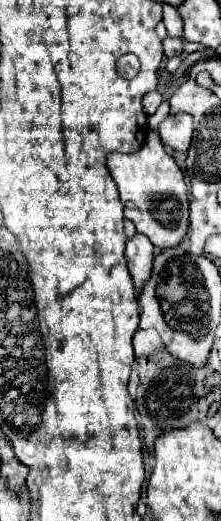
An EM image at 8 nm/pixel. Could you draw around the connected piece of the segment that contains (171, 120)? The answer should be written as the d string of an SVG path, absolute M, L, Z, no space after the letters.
M170 114L164 122L158 126L158 134L162 138L164 146L170 146L174 150L186 152L193 137L193 119L189 114Z

